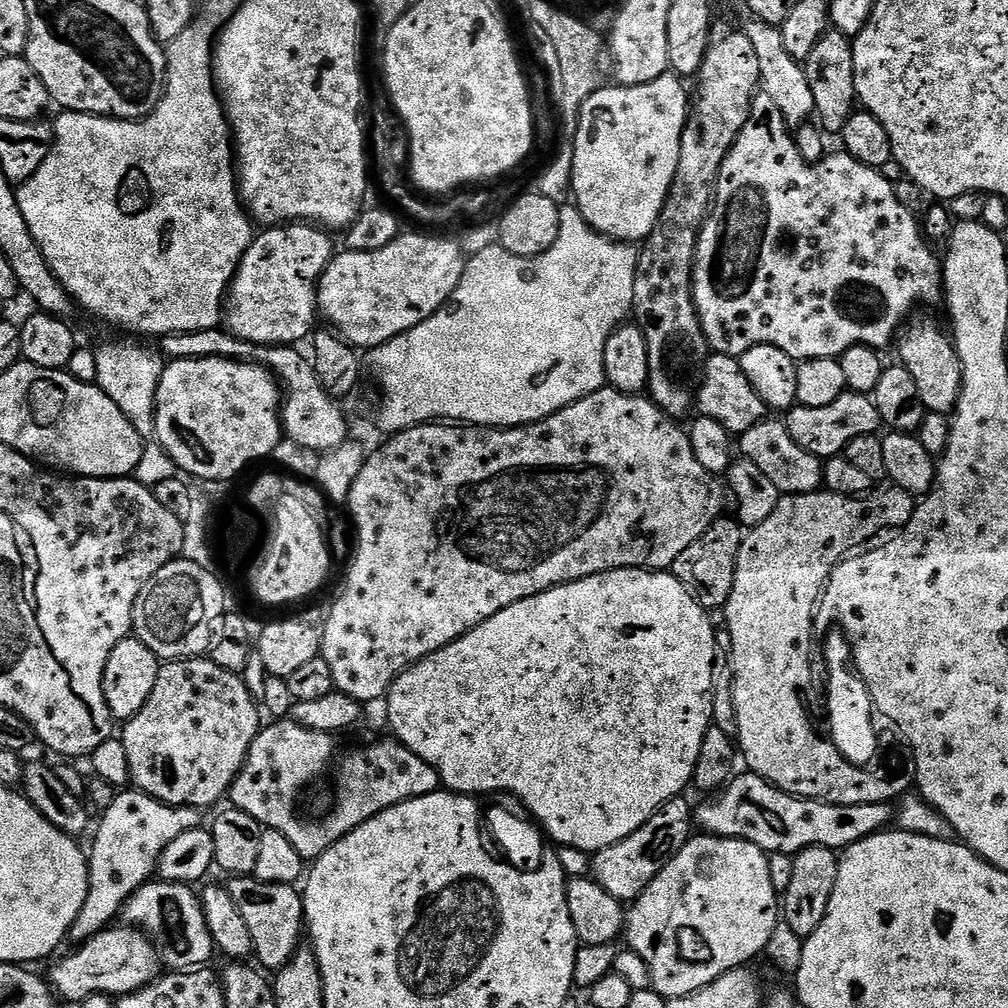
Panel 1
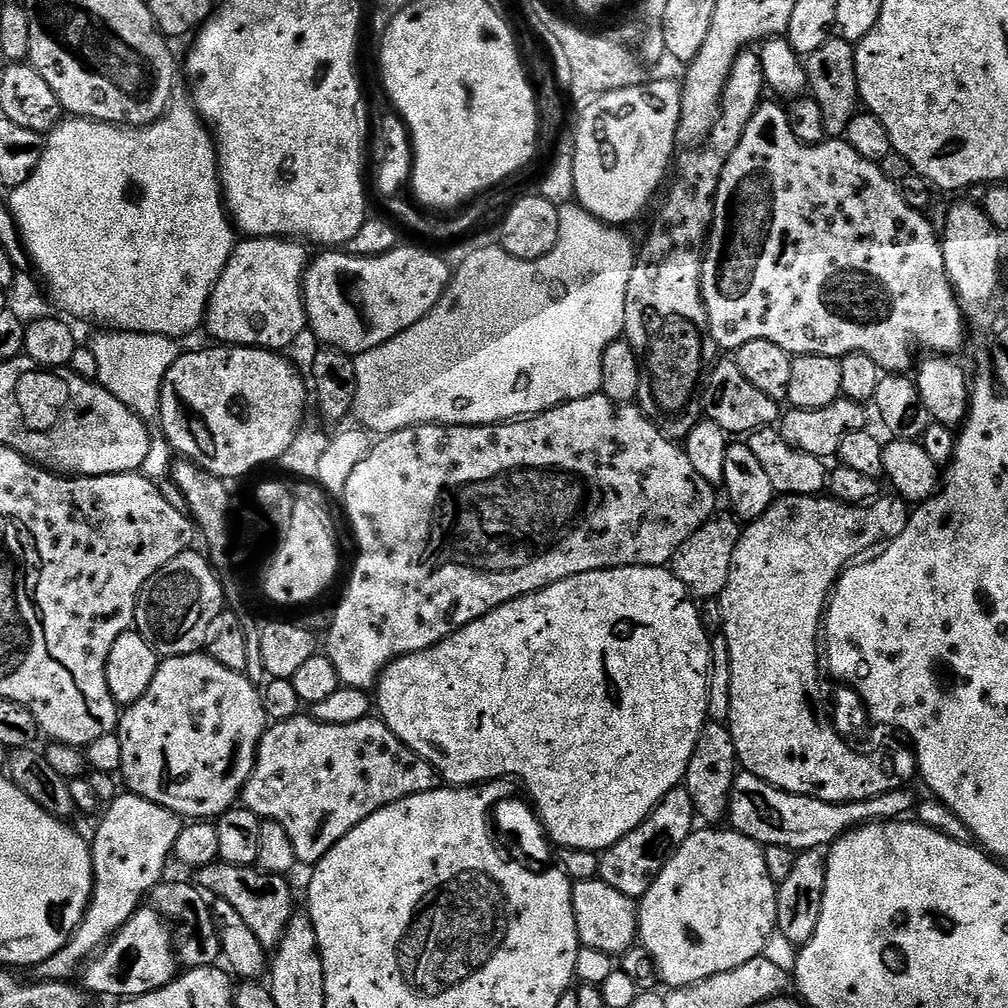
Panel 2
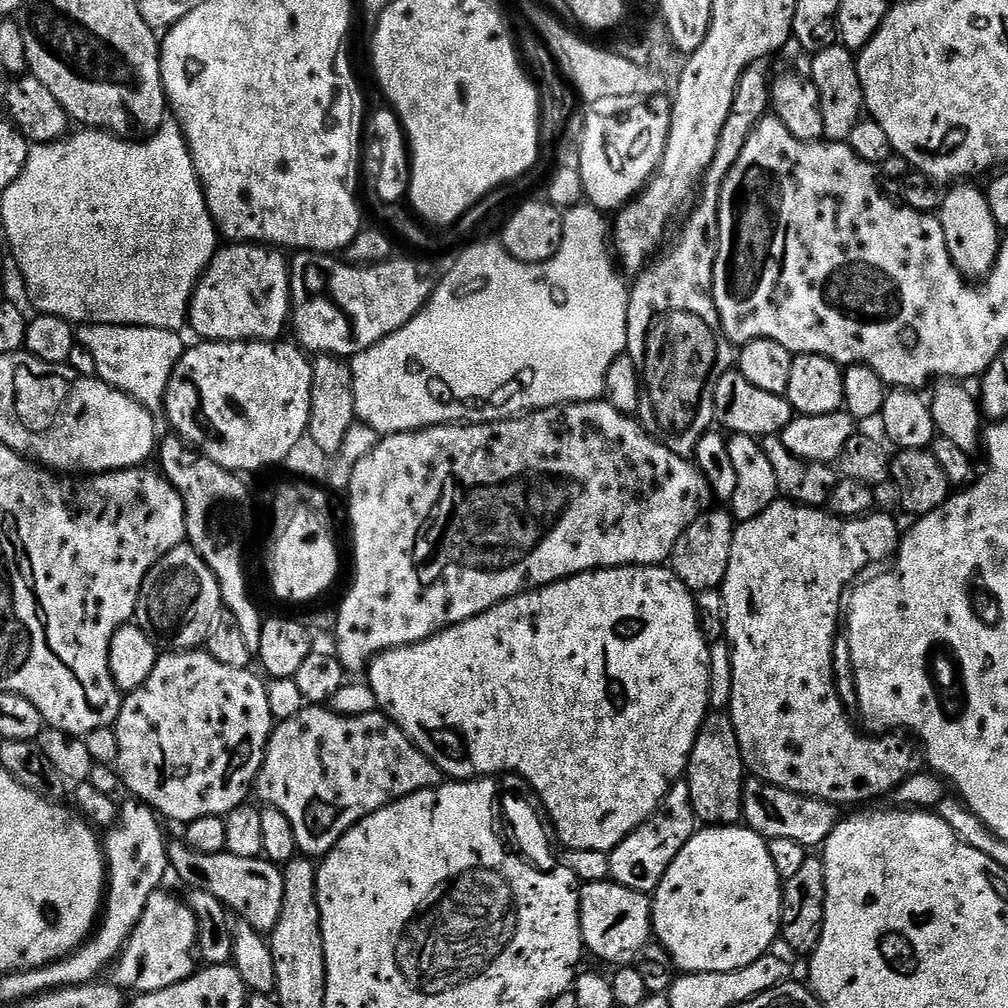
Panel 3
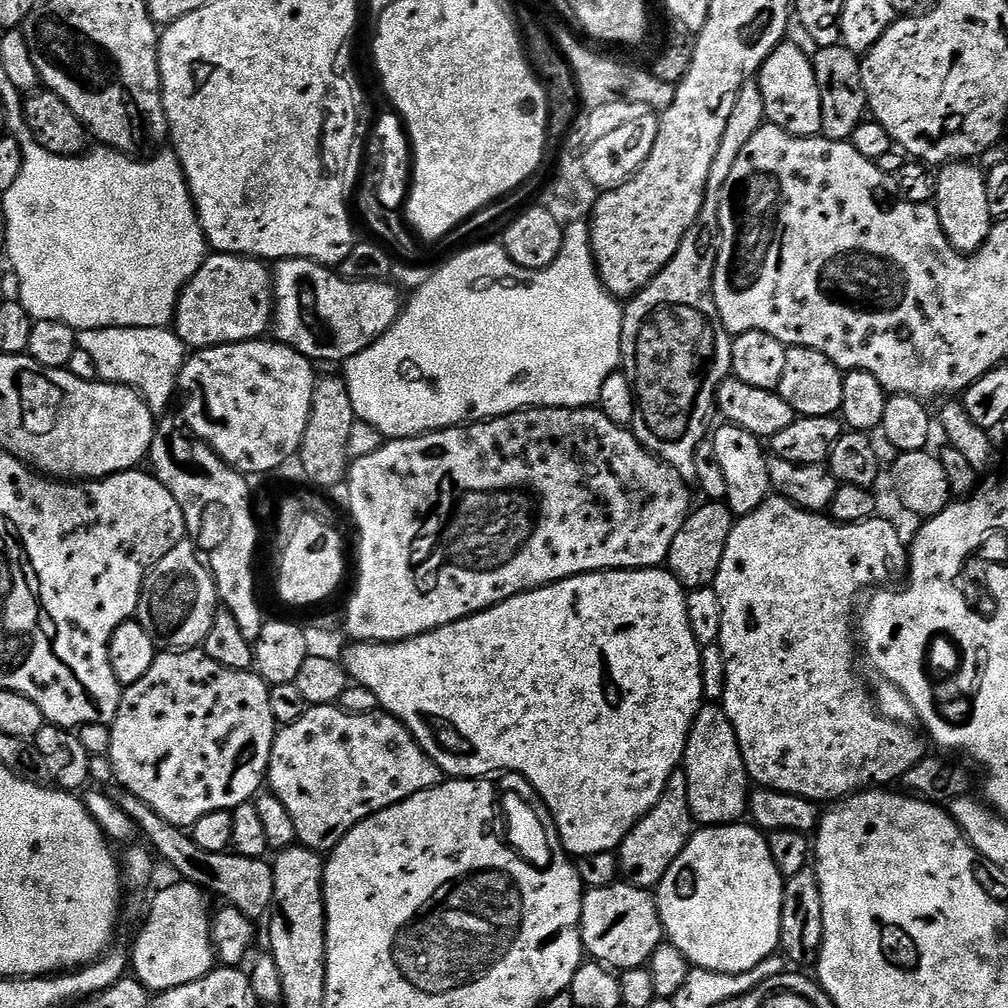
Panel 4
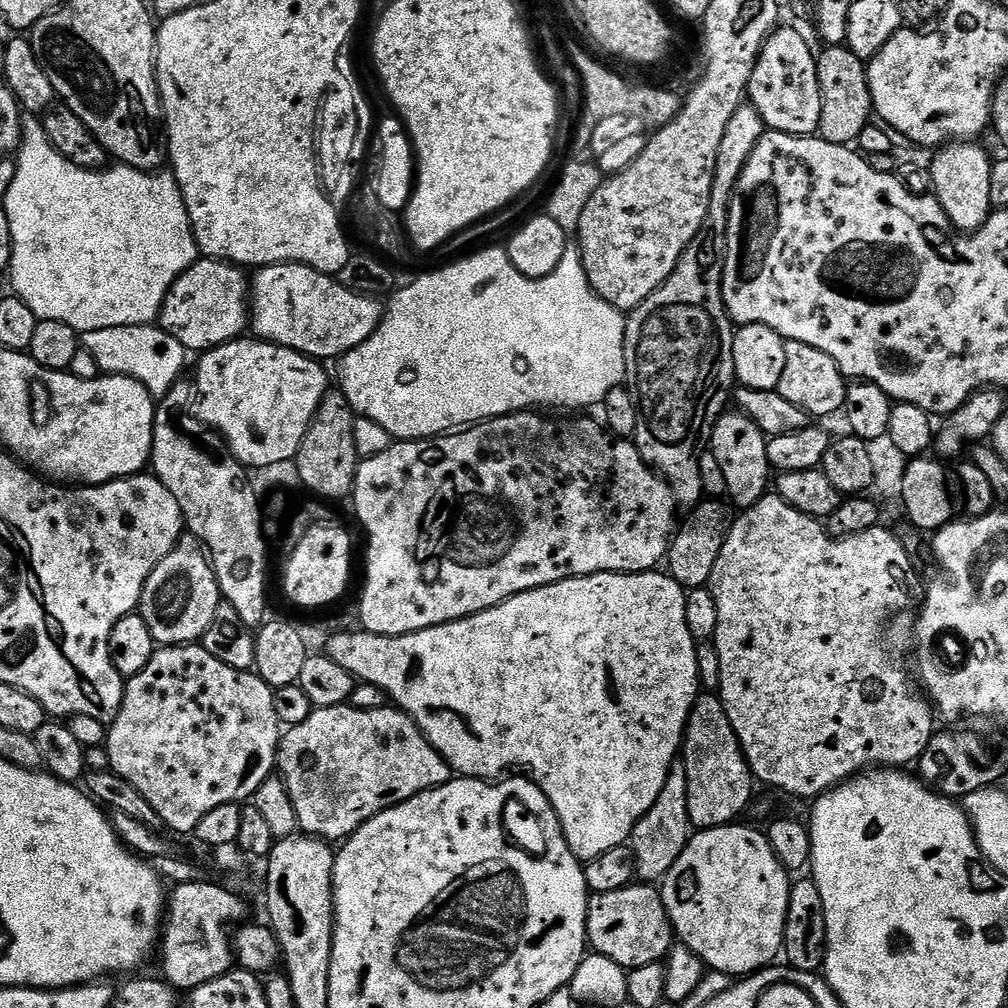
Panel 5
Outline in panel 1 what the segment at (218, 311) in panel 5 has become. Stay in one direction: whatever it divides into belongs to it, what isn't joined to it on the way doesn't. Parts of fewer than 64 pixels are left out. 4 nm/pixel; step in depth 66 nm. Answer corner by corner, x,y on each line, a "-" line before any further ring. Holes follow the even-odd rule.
293,222
287,226
268,226
265,227
261,232
264,233
262,233
261,236
259,233
259,235
253,239
250,250
248,250
242,258
242,262
236,271
236,277
232,280
232,287
228,290
228,295
226,297
226,307
224,310
226,328
227,331
231,332
232,335
239,338
239,340
245,340
251,344
267,344
269,346
296,346
301,343
299,340
306,339
305,341
307,341
309,337
313,335
314,329
317,327
317,325
315,326
316,320
318,321
316,288
320,285
322,274
326,270
330,261
332,261
332,257
334,255
334,249
332,249
332,240
330,237
328,237
331,235
329,235
329,233
325,231
323,227
313,226
308,222

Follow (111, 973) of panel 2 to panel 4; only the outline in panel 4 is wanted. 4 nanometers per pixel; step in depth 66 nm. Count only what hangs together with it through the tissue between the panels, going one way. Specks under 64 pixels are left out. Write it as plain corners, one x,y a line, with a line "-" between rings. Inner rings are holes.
180,880
176,884
168,884
152,900
148,908
148,917
130,947
130,972
141,986
149,993
169,992
178,986
190,986
190,982
198,982
198,978
206,978
213,968
217,967
216,947
212,944
212,917
208,908
209,893
189,880

